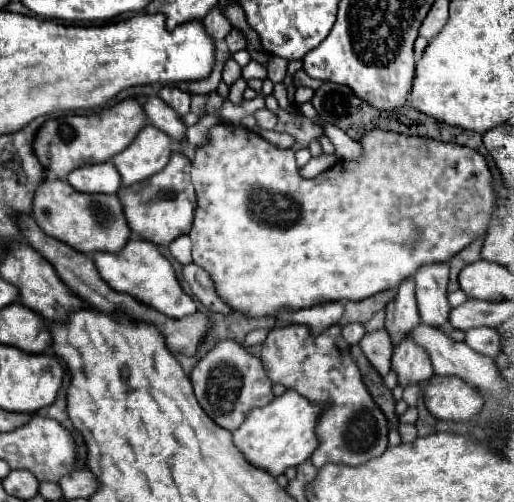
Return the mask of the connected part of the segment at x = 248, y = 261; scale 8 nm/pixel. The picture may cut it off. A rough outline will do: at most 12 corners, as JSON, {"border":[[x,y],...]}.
{"border":[[242,125],[192,239],[250,317],[398,289],[486,235],[478,151],[374,127],[314,179]]}

